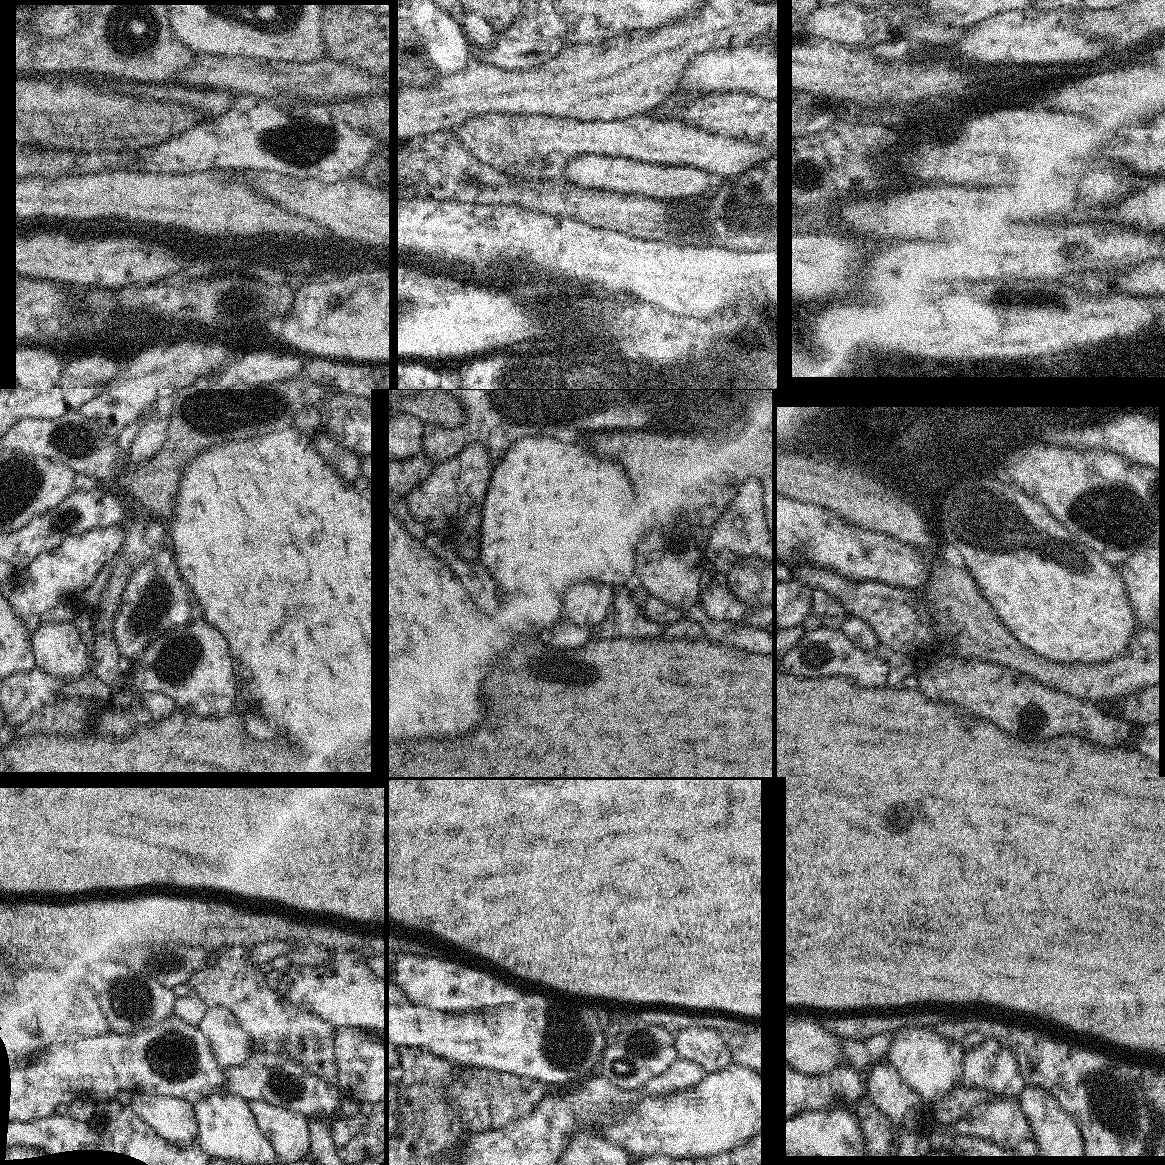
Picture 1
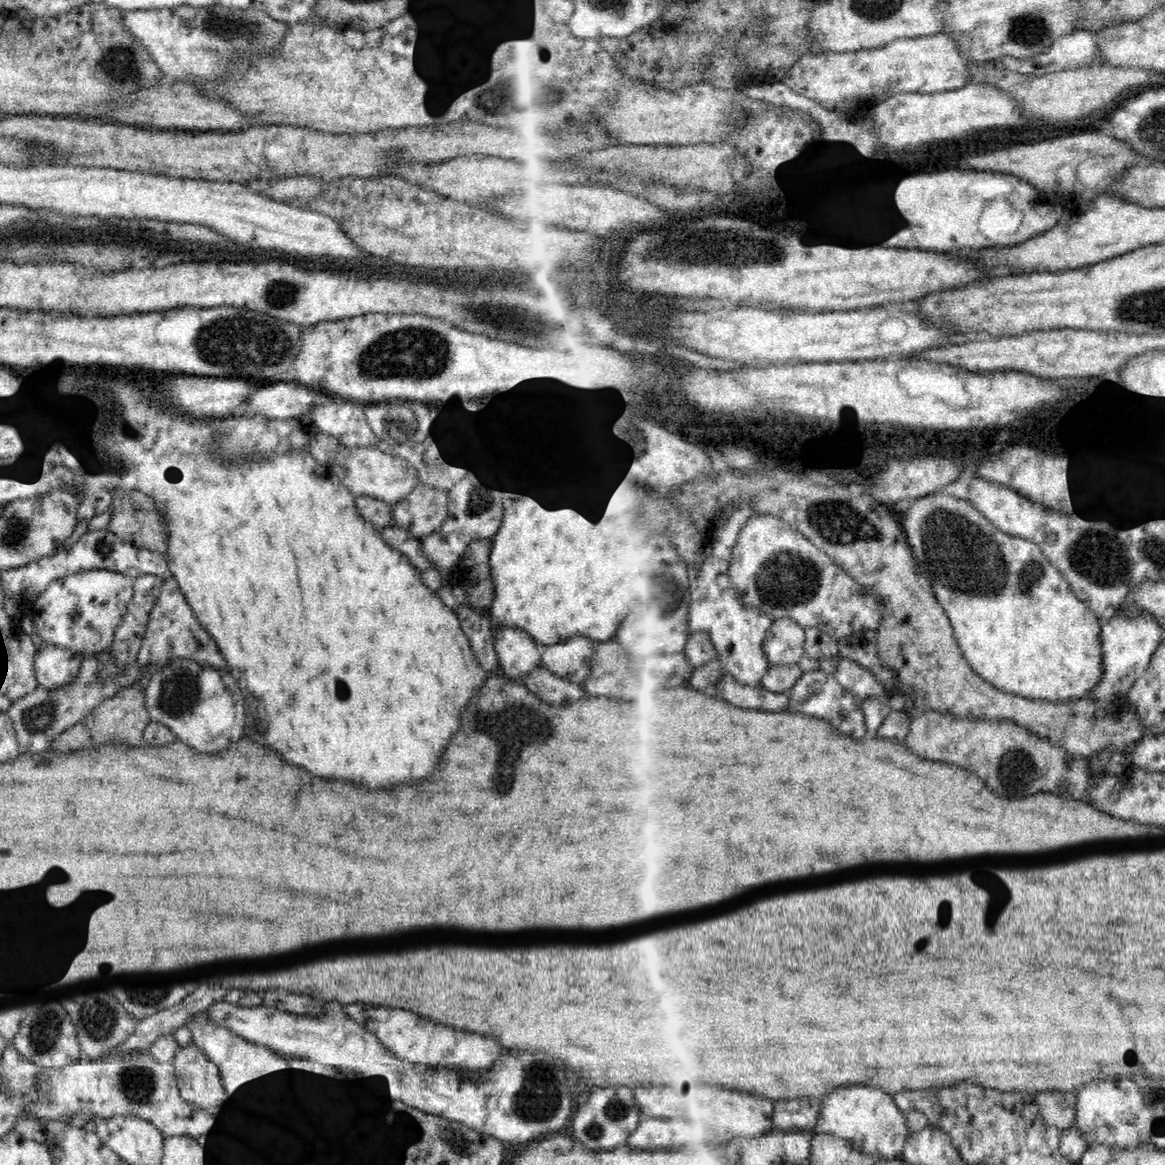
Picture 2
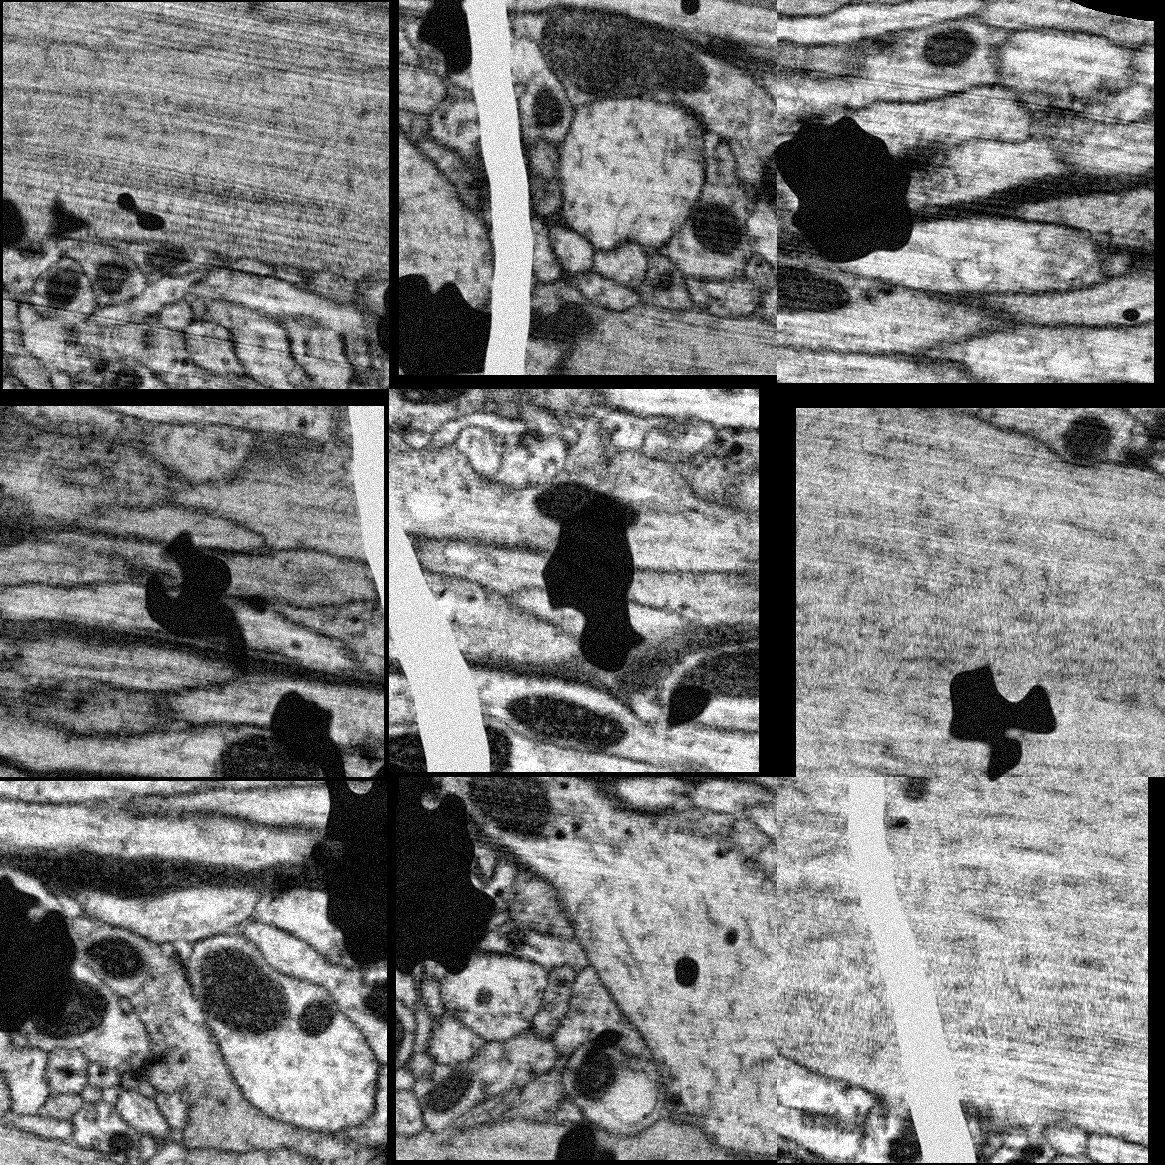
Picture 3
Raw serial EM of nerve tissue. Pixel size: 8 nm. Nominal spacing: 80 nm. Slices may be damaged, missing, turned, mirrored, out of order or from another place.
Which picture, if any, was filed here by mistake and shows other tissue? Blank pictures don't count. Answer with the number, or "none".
none

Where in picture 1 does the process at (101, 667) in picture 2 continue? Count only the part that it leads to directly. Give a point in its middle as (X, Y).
(22, 695)

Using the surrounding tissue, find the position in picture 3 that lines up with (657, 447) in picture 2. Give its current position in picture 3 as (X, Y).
(714, 86)

